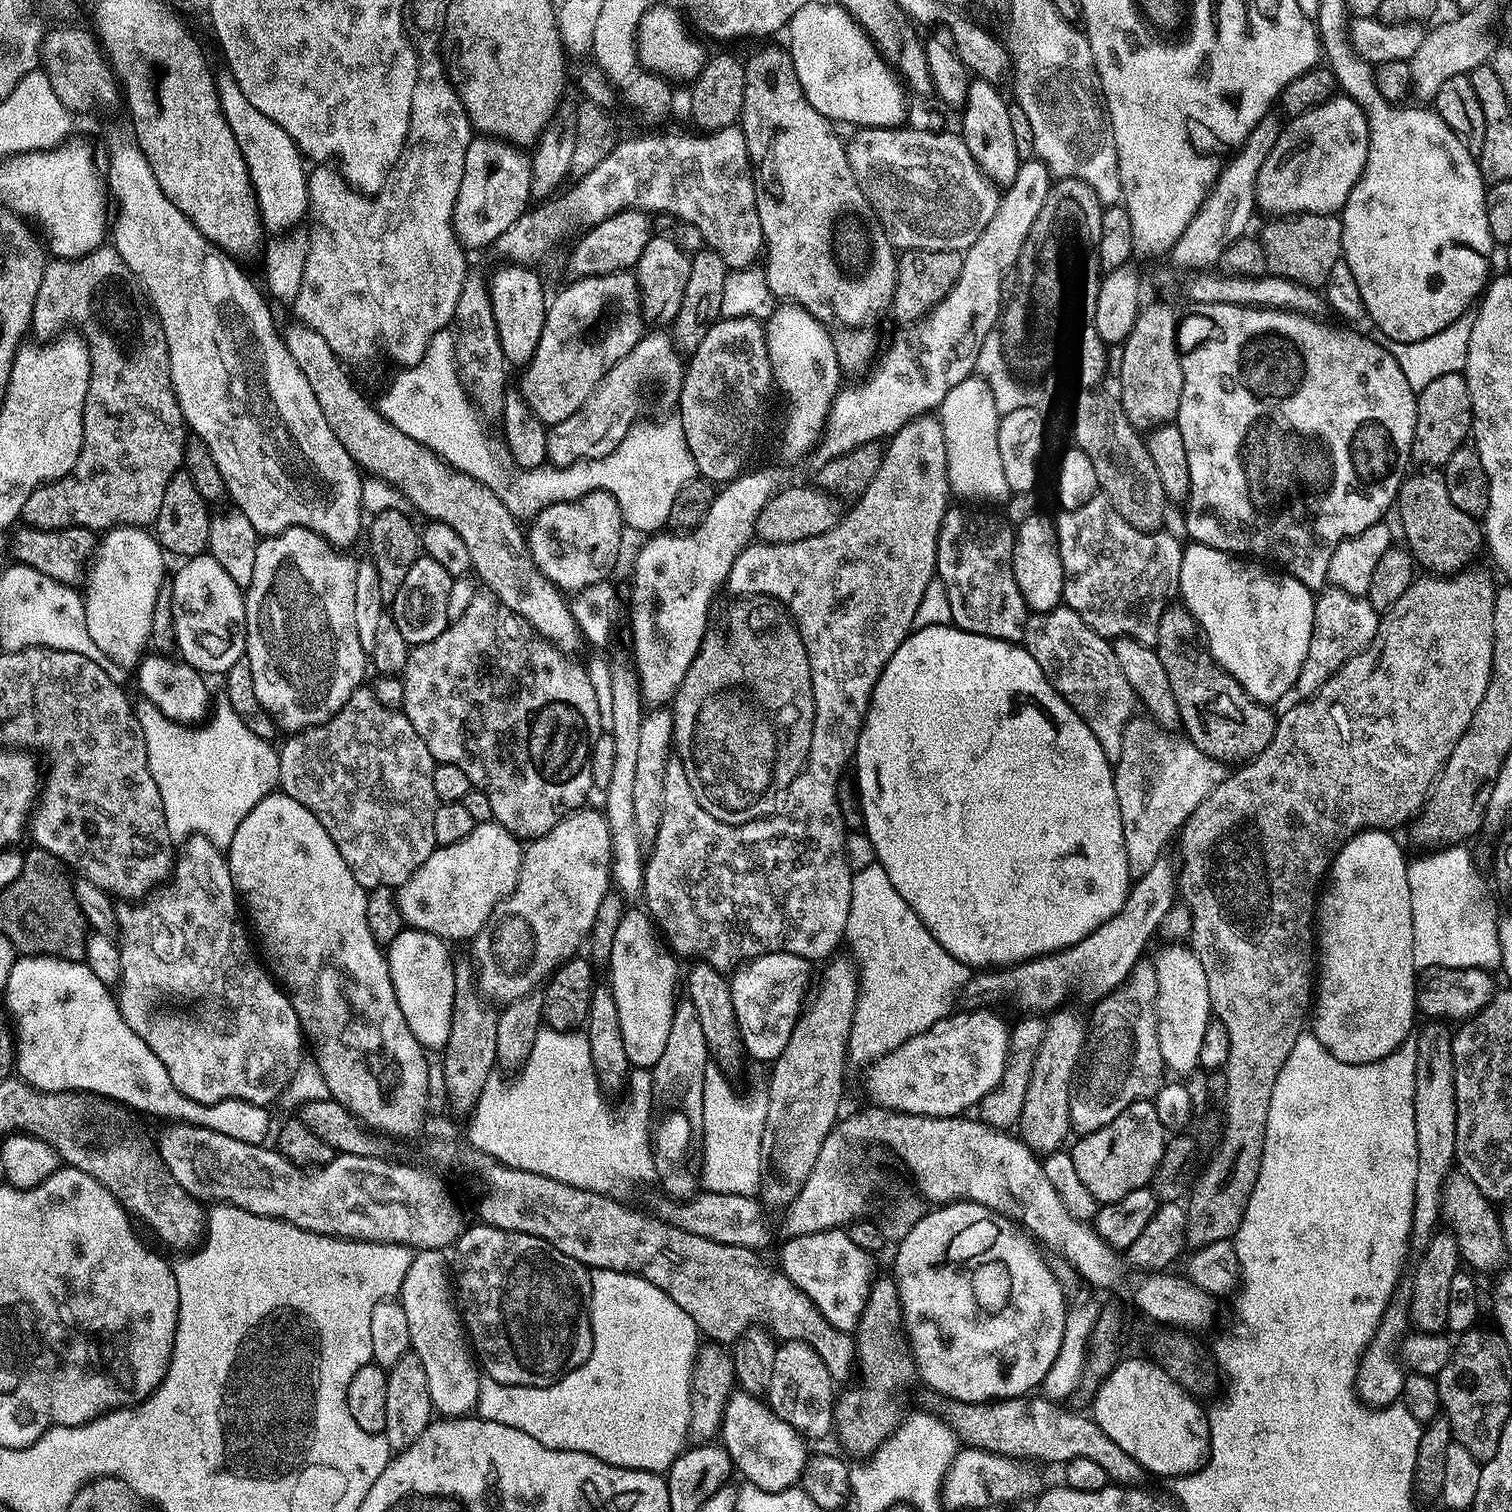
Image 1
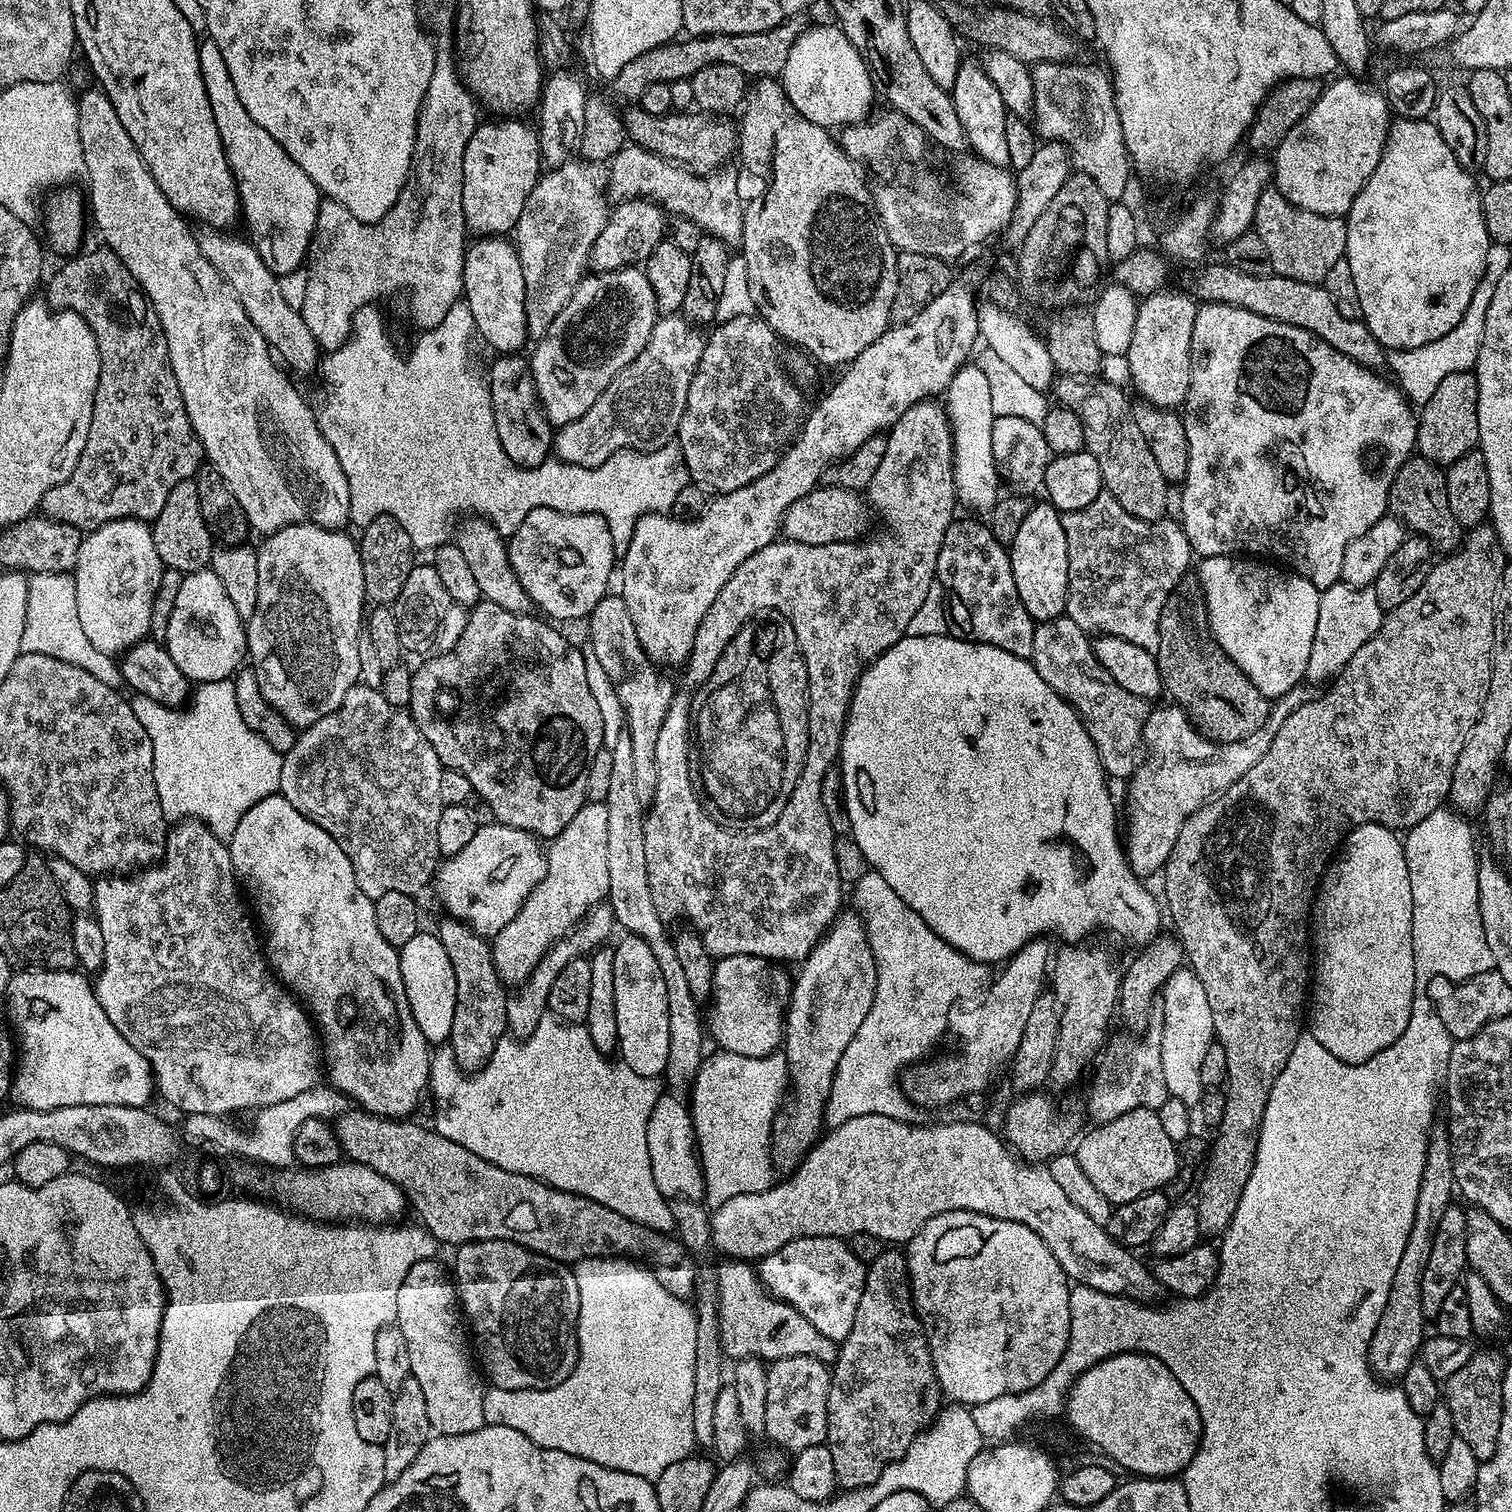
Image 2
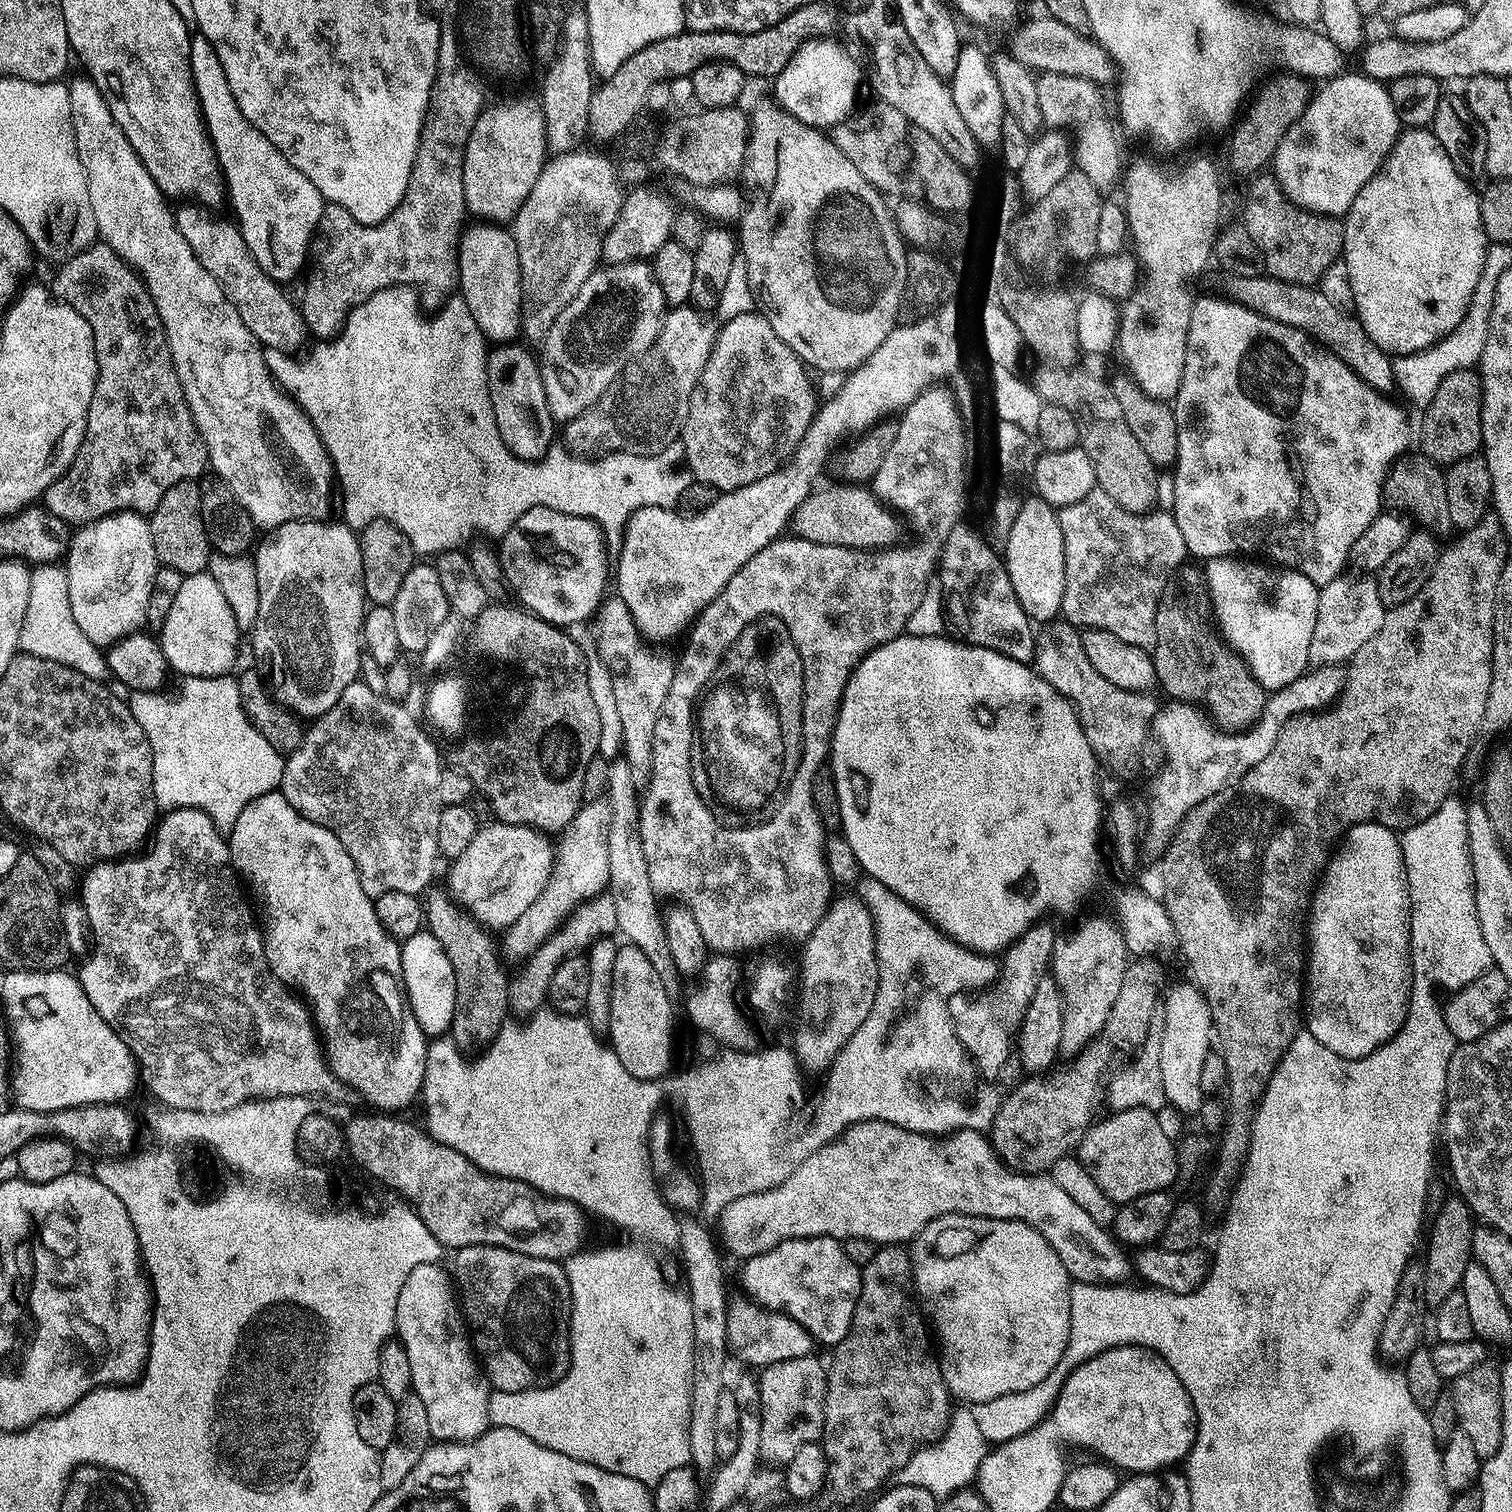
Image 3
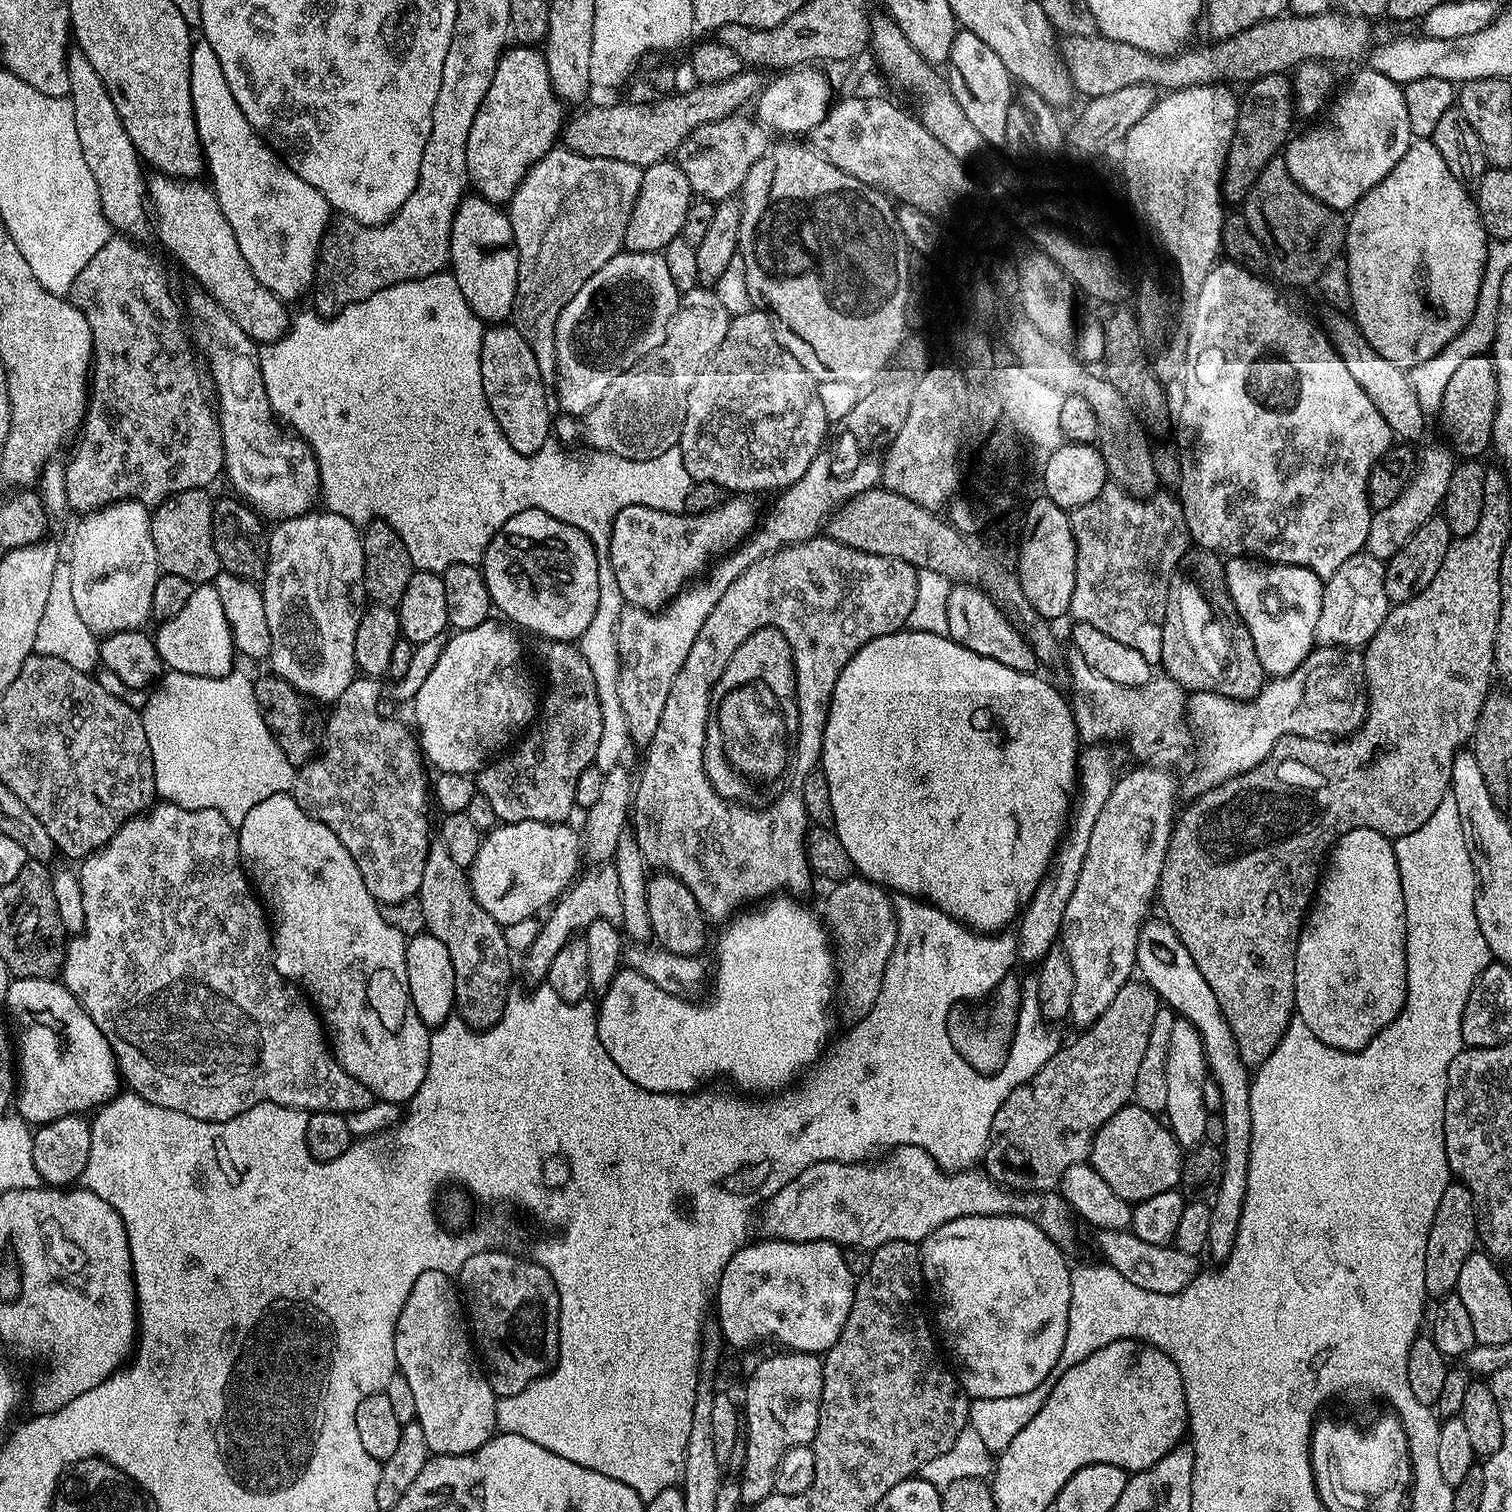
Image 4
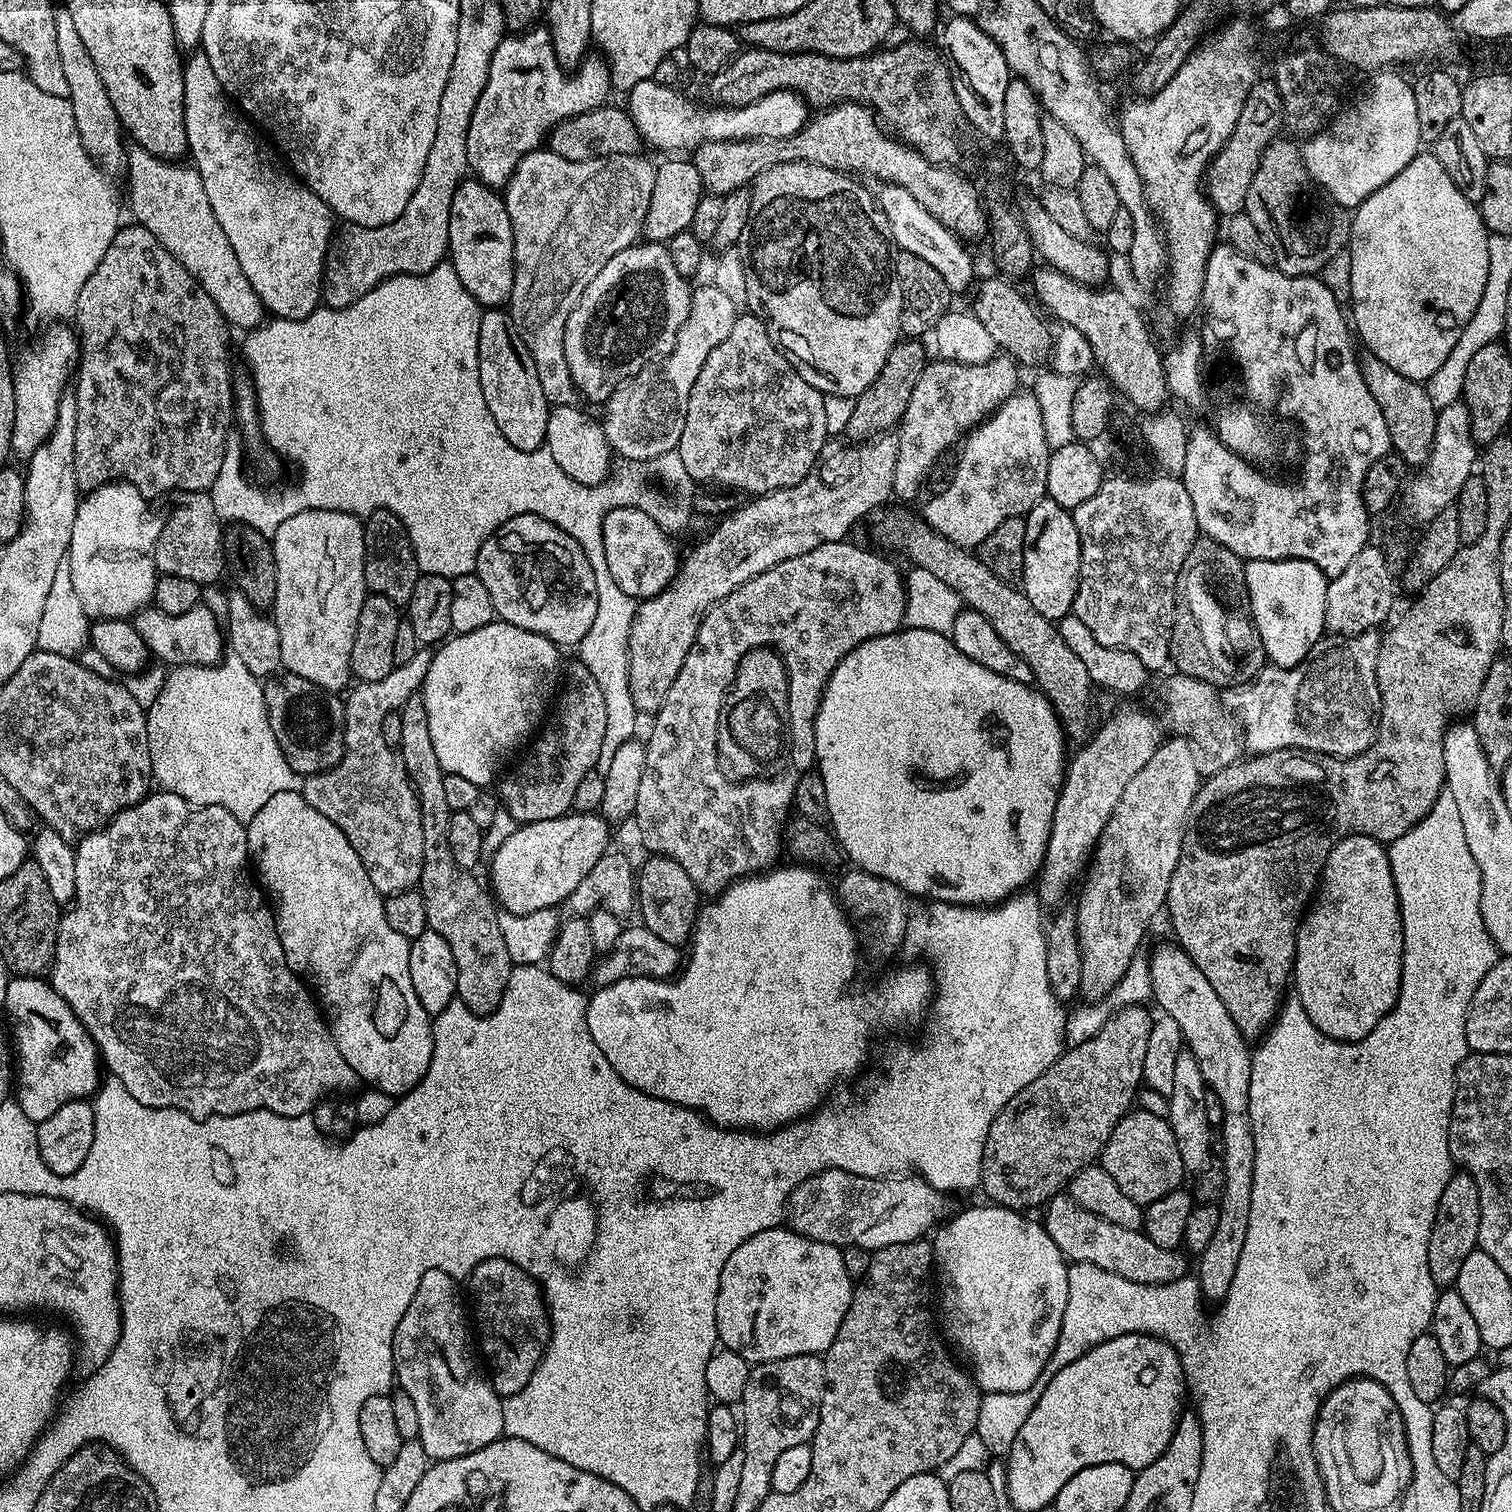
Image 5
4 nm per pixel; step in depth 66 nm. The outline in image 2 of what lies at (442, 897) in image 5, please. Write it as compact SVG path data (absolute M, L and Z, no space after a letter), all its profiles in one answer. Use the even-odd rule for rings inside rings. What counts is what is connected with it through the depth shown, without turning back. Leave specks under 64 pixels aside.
M444 918L440 924L440 929L438 929L438 935L442 947L446 949L446 954L450 954L450 966L454 966L454 978L456 979L454 1026L450 1030L447 1043L451 1047L458 1066L463 1072L471 1074L484 1067L484 1063L494 1054L494 1050L500 1047L501 1040L505 1039L508 1032L506 1006L508 1005L509 993L496 972L496 967L492 961L492 946L485 937L478 935L468 924L451 918Z

